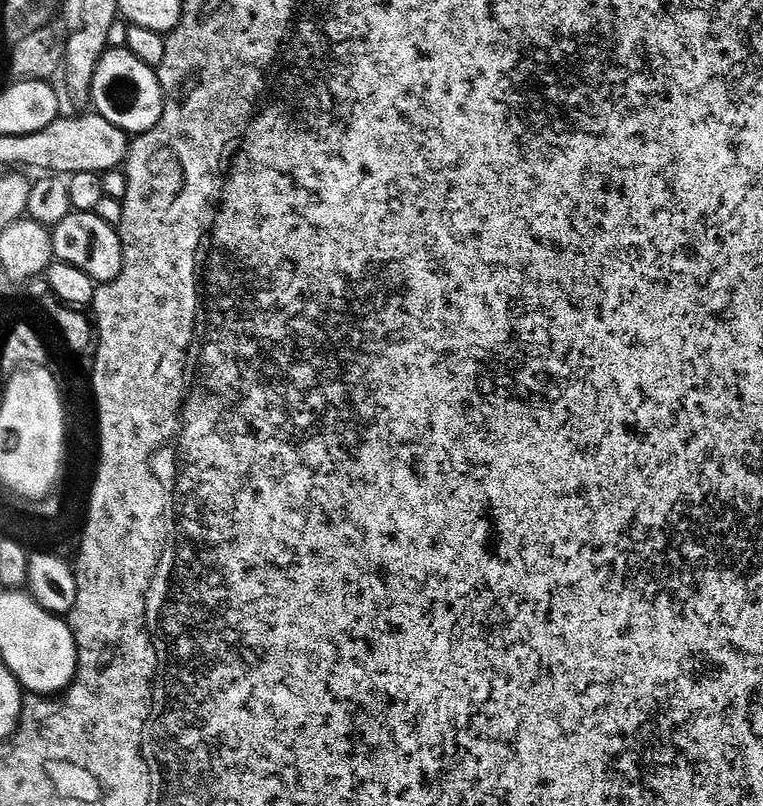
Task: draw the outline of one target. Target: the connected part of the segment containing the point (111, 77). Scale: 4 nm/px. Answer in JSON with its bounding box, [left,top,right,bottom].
[90,48,164,137]

